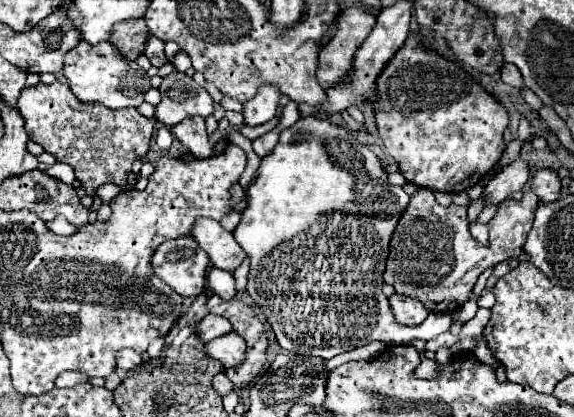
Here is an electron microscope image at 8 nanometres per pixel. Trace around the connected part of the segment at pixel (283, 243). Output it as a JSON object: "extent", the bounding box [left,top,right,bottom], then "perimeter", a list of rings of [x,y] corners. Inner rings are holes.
{"extent":[234,117,452,359],"perimeter":[[[302,117],[296,125],[284,129],[280,133],[278,145],[274,147],[274,151],[268,157],[262,159],[260,169],[250,183],[248,209],[242,211],[242,221],[234,231],[234,237],[238,241],[238,245],[246,251],[246,255],[252,261],[246,289],[248,289],[250,297],[256,301],[256,305],[264,311],[268,323],[272,325],[272,329],[276,333],[276,339],[278,339],[280,347],[284,351],[290,351],[290,353],[316,355],[316,357],[322,357],[322,359],[332,359],[340,353],[352,351],[352,349],[362,347],[362,345],[368,345],[370,341],[380,341],[380,343],[386,343],[386,345],[408,345],[416,337],[432,339],[432,337],[450,329],[450,321],[452,321],[450,313],[430,313],[428,319],[422,325],[418,325],[418,329],[404,327],[404,325],[396,323],[396,319],[392,315],[392,309],[388,305],[388,297],[382,293],[382,285],[384,285],[382,273],[386,269],[392,233],[394,233],[402,213],[406,211],[406,207],[410,203],[410,195],[406,195],[402,187],[396,187],[396,185],[388,183],[388,175],[382,167],[382,161],[370,147],[352,147],[352,141],[354,139],[350,139],[350,133],[344,127],[338,127],[336,123],[332,123],[328,119],[320,119],[320,117]]]}

